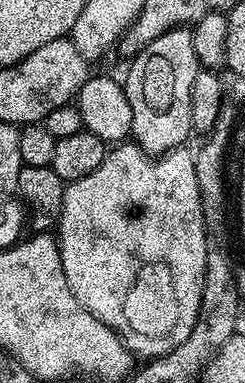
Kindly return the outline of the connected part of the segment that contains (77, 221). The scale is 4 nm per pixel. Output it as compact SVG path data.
M126 141L116 144L112 149L106 150L103 165L99 165L99 169L95 169L95 173L87 173L87 177L79 177L79 181L66 186L61 218L55 227L55 238L61 249L63 273L67 273L67 285L71 285L71 293L75 293L75 297L79 301L79 305L83 305L83 309L87 309L95 317L99 317L99 321L103 321L110 329L117 332L125 346L137 357L166 355L182 345L187 337L183 337L181 331L195 325L197 317L195 307L200 307L199 281L204 281L207 248L204 240L203 213L200 209L199 186L196 184L196 161L194 152L188 151L187 148L188 146L185 145L174 147L173 150L166 151L164 155L154 157L145 154L136 142Z

